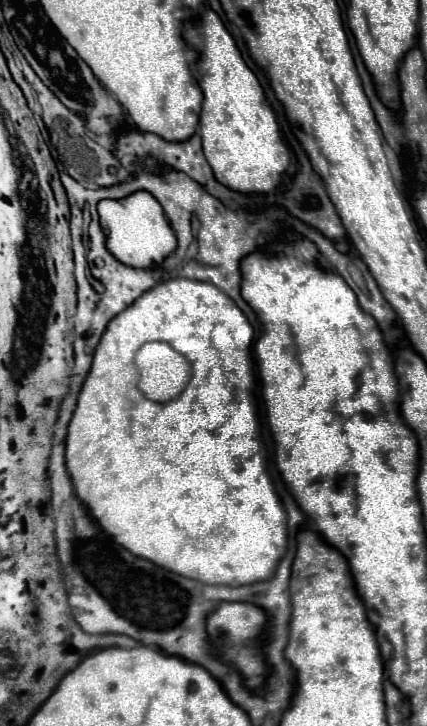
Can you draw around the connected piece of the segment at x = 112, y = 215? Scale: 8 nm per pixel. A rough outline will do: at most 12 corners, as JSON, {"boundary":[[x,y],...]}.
{"boundary":[[146,191],[98,203],[106,247],[130,267],[160,265],[176,245]]}

